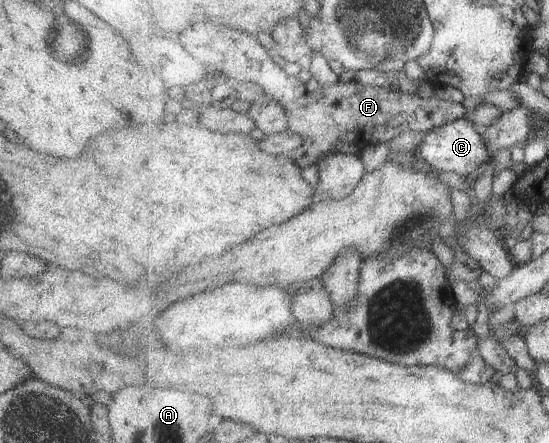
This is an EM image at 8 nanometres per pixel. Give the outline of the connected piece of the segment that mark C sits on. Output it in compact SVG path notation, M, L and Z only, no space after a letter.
M466 117L425 133L422 136L421 144L416 148L416 153L420 159L431 165L433 170L454 172L462 177L475 172L483 162L489 163L492 155L486 141L480 134L480 127Z

